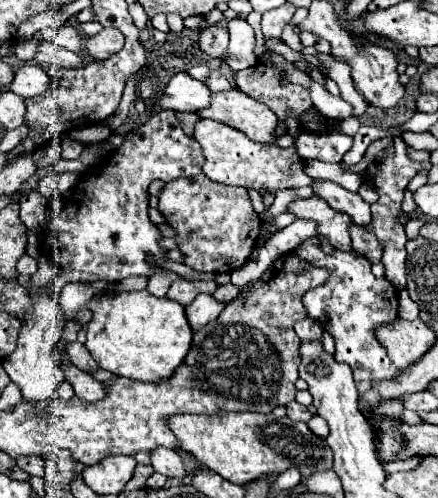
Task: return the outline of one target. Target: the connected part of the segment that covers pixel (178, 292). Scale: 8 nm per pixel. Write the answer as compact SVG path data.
M175 280L167 292L167 298L187 306L193 302L193 298L201 292L205 294L213 294L217 290L217 282L209 280L209 282L187 282L187 280Z

